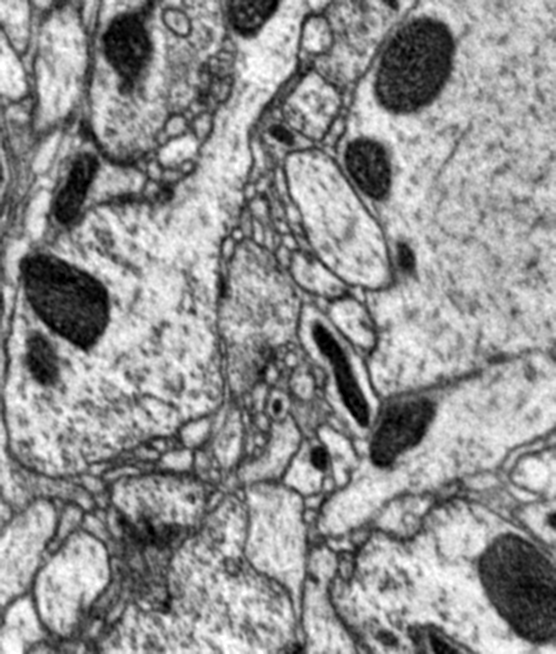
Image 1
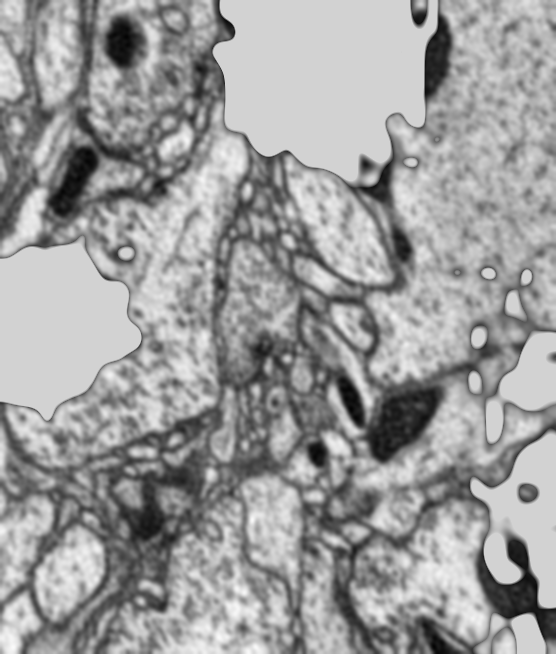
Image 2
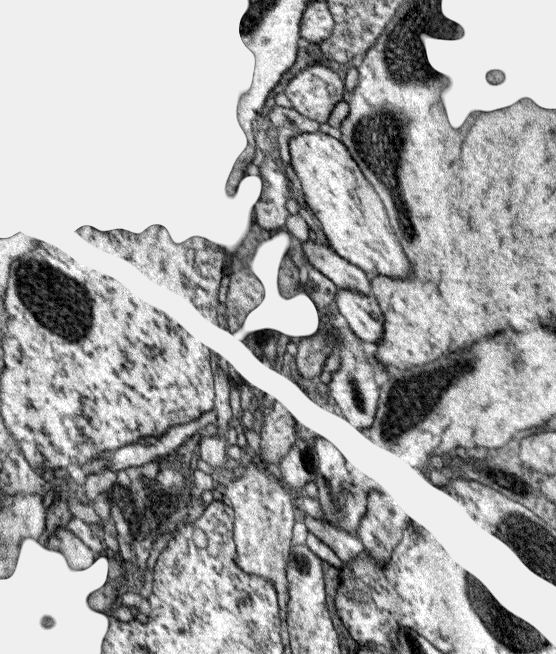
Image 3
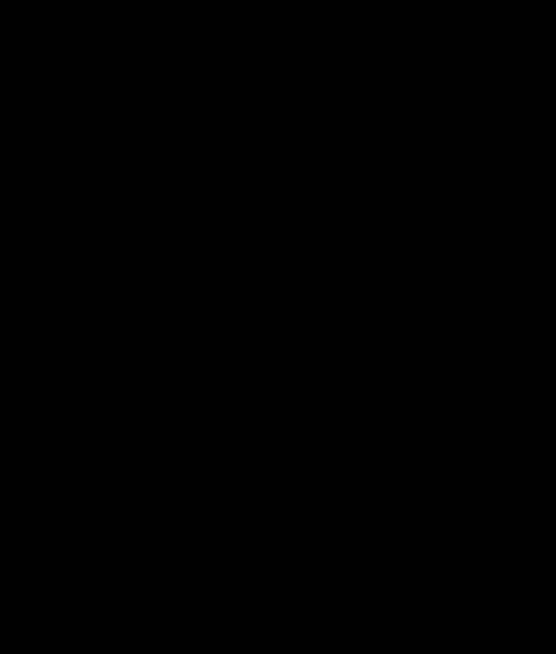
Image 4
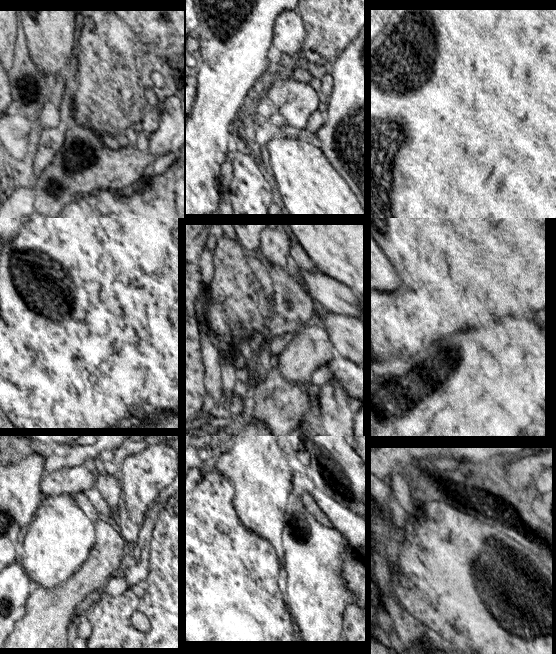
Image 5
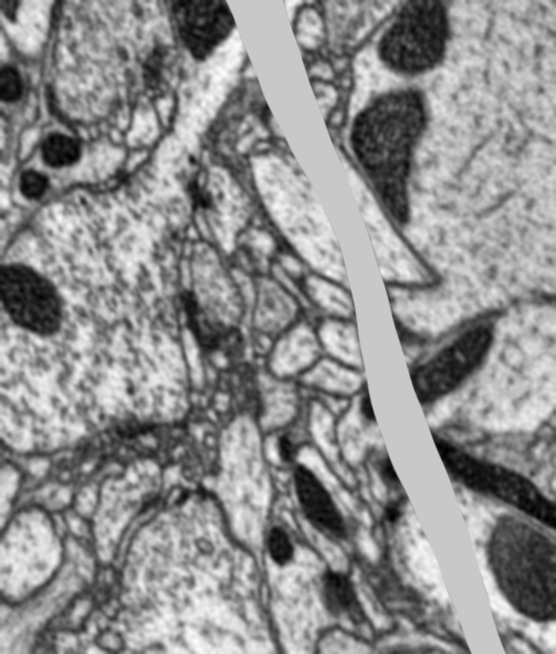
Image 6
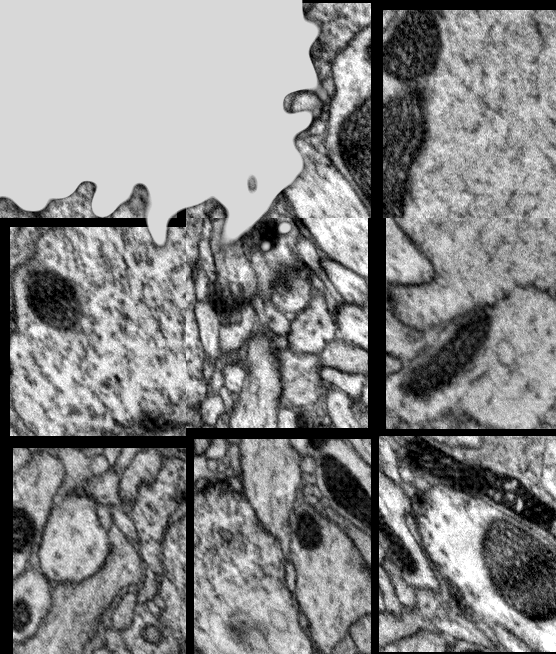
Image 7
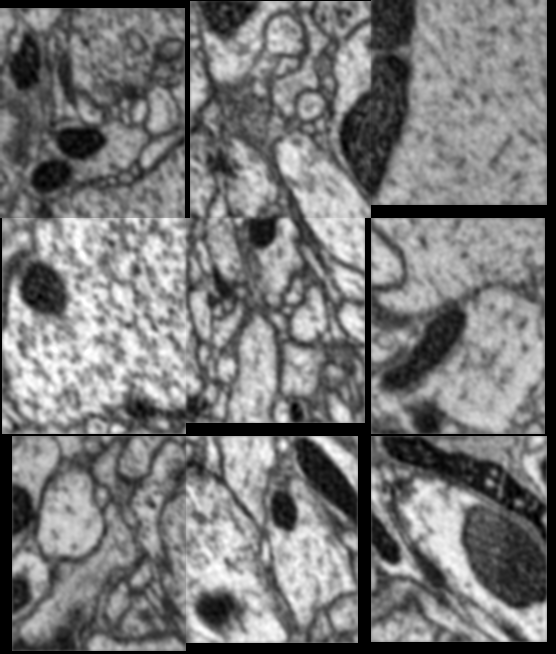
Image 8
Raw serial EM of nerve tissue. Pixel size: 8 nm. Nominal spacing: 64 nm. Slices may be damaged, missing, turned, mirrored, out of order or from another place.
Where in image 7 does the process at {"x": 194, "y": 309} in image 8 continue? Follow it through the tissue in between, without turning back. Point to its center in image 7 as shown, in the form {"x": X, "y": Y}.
{"x": 209, "y": 324}

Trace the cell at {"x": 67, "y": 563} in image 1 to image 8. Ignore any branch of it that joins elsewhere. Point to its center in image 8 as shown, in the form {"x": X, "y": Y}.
{"x": 72, "y": 524}

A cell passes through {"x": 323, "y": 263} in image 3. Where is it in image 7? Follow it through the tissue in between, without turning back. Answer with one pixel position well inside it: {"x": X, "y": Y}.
{"x": 355, "y": 289}

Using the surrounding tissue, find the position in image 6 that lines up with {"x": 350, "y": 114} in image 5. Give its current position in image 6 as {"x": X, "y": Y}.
{"x": 371, "y": 113}

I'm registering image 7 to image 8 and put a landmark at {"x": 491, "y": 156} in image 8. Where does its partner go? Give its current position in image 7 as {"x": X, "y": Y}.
{"x": 513, "y": 179}

